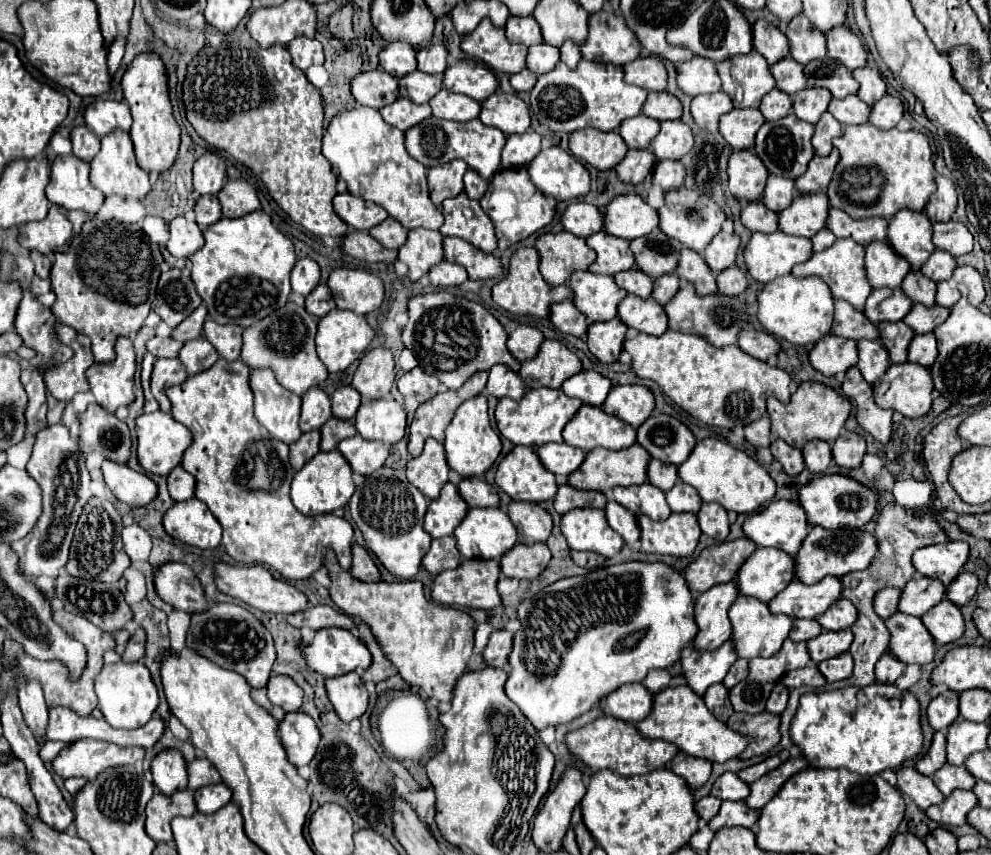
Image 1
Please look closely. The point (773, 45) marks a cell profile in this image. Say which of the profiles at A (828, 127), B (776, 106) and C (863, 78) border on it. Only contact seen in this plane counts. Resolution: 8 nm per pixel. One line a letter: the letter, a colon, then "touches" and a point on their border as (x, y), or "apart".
A: apart
B: apart
C: apart

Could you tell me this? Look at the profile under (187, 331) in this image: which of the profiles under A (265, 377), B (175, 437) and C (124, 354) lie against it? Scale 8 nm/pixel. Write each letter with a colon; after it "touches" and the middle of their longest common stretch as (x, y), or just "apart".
A: apart
B: apart
C: apart

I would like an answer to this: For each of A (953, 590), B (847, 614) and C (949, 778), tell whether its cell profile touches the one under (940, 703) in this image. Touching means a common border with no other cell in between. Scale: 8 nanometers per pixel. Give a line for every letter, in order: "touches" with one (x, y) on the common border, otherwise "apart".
A: apart
B: apart
C: apart

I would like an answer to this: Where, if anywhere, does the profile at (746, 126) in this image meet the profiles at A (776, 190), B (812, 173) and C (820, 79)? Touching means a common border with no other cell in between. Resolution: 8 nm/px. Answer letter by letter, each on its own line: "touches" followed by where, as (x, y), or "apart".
A: apart
B: apart
C: apart

